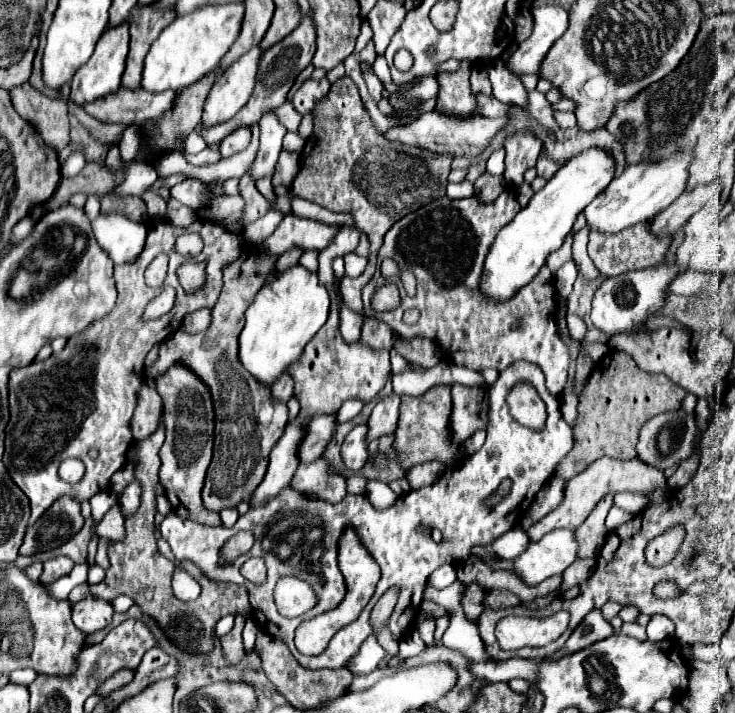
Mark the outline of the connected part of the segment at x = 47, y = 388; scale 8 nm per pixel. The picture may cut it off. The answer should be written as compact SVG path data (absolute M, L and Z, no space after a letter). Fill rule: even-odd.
M198 219L188 227L176 227L170 225L170 221L150 221L148 227L148 239L146 239L146 247L140 253L140 257L128 265L116 265L114 267L114 279L116 279L116 289L118 289L118 301L116 307L104 315L100 321L94 321L88 329L84 329L82 333L74 335L68 339L66 347L62 349L62 353L52 355L48 359L42 361L42 371L40 371L40 363L30 363L28 367L20 367L14 369L8 377L8 403L10 403L10 423L6 427L6 451L4 451L4 465L10 473L10 477L14 479L14 483L28 495L30 499L30 507L32 507L32 517L30 517L30 525L62 495L74 497L80 503L82 501L90 501L94 495L106 491L110 487L110 477L126 463L126 453L134 441L132 431L130 431L130 419L132 413L136 409L136 397L140 391L140 385L144 381L144 359L148 355L148 351L156 345L162 343L166 337L170 337L174 331L180 329L182 321L186 315L202 309L202 307L212 307L220 295L222 289L222 267L236 259L240 255L240 247L244 243L244 239L240 235L232 235L224 229L220 229L220 239L216 239L216 235L212 235L210 221L206 219ZM184 233L198 233L204 241L204 249L200 253L200 261L206 261L206 287L198 293L198 295L186 295L184 289L178 285L176 279L176 267L182 265L186 259L182 255L178 255L174 251L174 243L180 235ZM158 253L166 253L170 257L168 263L168 277L164 281L164 285L172 285L176 289L176 305L170 313L158 317L158 319L150 319L144 321L144 309L146 305L160 293L160 289L152 289L146 285L144 281L144 271L150 265L150 261L158 255ZM90 449L98 449L100 457L98 459L90 459L88 451ZM68 457L78 457L86 463L86 475L78 485L68 485L64 481L60 481L58 477L58 467L64 459Z

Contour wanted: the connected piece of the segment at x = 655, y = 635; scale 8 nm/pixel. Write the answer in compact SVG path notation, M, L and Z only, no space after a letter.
M652 615L652 621L646 627L650 641L662 641L674 637L674 623L666 615Z

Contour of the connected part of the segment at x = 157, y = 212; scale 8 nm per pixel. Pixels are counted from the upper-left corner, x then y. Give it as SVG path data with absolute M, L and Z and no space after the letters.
M148 187L140 197L142 197L142 201L146 203L148 217L164 217L166 213L166 201L164 201L156 191L152 191L152 187Z

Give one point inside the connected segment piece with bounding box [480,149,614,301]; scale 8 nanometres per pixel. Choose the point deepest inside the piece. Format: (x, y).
(521, 248)

